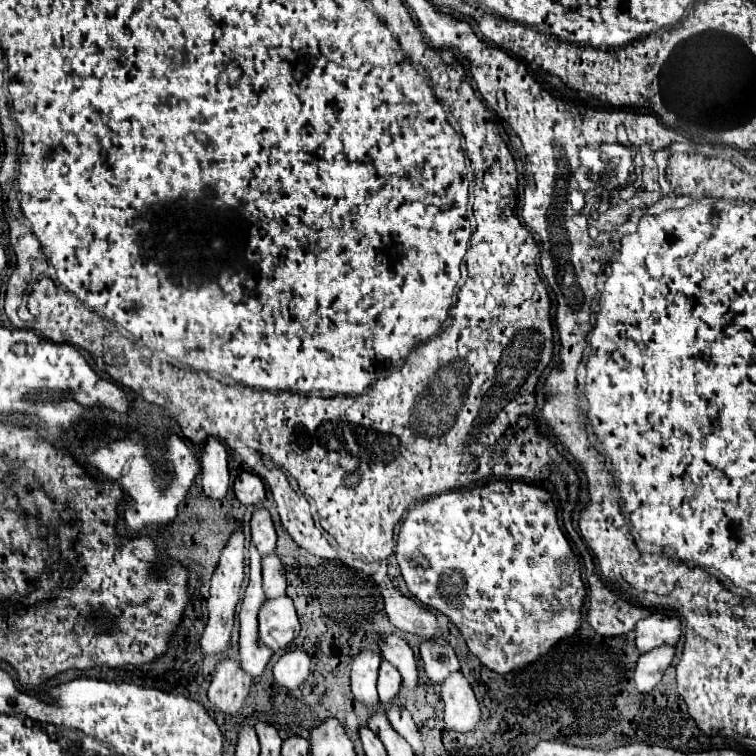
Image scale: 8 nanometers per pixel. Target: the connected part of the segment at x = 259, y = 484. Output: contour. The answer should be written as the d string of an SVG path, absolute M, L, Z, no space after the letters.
M243 471L237 477L233 489L235 489L237 499L243 505L261 505L263 499L265 499L265 485L263 485L263 481L257 475L249 473L249 471Z

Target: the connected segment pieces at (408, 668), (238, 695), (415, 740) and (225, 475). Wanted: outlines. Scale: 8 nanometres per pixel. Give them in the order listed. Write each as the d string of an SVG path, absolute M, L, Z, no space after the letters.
M381 635L379 649L381 649L383 659L391 661L399 669L403 677L403 685L415 691L417 689L417 661L407 641L399 635Z
M223 659L215 667L215 675L209 687L209 699L219 711L227 715L239 715L249 695L249 687L251 675L241 669L239 661Z
M395 703L387 705L385 713L387 713L389 721L393 723L393 727L397 729L397 733L401 737L405 737L409 741L409 745L413 747L413 751L419 755L423 751L423 741L421 741L421 735L417 731L417 725L411 719L411 713L403 705L395 705Z
M209 437L201 455L201 483L203 491L211 499L223 499L229 489L229 471L227 471L227 451L217 441Z

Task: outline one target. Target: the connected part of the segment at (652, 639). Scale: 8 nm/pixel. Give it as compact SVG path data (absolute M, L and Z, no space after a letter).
M651 613L635 627L635 643L641 653L647 653L661 645L677 645L681 637L681 621L663 613Z

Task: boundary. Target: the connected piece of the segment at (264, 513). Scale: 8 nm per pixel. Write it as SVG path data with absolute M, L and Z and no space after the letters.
M257 507L253 511L251 517L251 535L253 535L253 543L257 547L257 551L261 555L269 555L275 551L275 527L273 527L273 519L269 515L269 511L265 507Z

